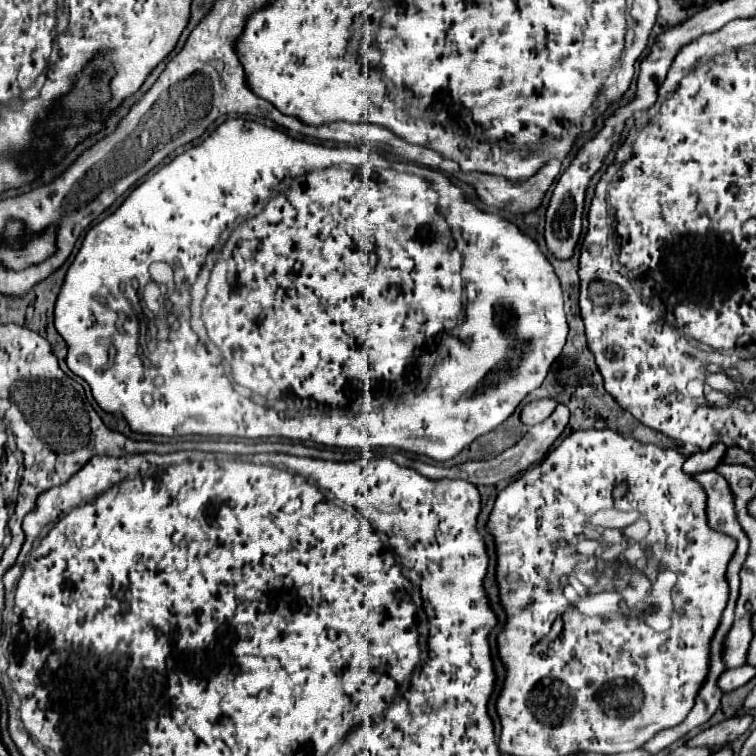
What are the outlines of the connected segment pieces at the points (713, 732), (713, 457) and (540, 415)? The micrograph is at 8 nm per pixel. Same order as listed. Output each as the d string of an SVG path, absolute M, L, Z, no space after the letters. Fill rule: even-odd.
M739 714L739 716L733 716L729 720L723 720L703 732L699 732L697 736L689 738L685 742L685 746L709 746L709 748L721 748L725 746L727 742L735 740L737 736L741 736L749 724L751 724L751 716L749 714Z
M717 442L717 444L713 444L707 452L695 452L695 454L691 454L691 456L685 460L685 464L683 464L683 472L687 472L687 474L697 474L697 472L703 472L703 470L713 470L715 464L721 462L725 450L727 450L725 444Z
M545 398L545 400L533 400L529 404L523 406L521 410L521 422L525 426L535 426L535 424L541 424L553 410L555 410L557 402L551 400L551 398Z

